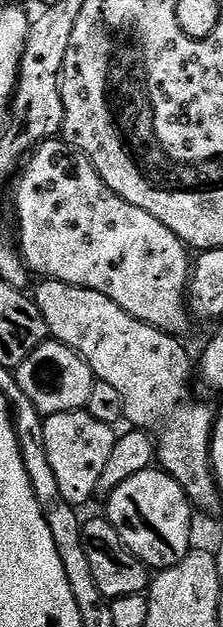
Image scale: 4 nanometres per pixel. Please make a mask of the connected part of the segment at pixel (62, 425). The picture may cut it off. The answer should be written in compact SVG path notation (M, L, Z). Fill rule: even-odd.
M66 411L56 415L48 415L43 421L45 433L45 453L49 453L49 465L53 465L53 474L57 476L57 485L61 485L61 493L65 501L82 508L99 490L101 473L105 473L105 464L113 453L113 445L117 431L112 424L97 421L86 411Z

